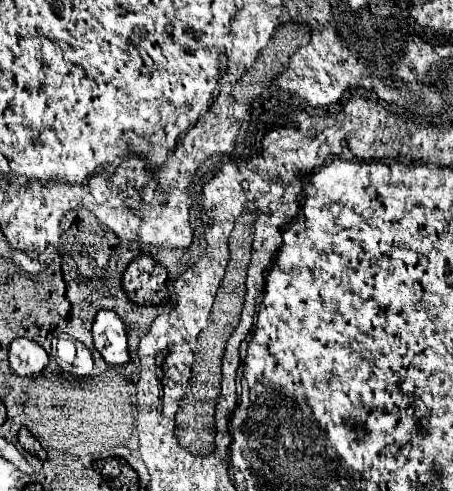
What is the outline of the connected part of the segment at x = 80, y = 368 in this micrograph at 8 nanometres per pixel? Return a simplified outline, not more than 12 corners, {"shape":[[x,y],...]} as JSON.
{"shape":[[53,342],[53,356],[63,372],[75,376],[89,376],[93,370],[91,352],[81,342],[75,344],[75,360],[63,362]]}

